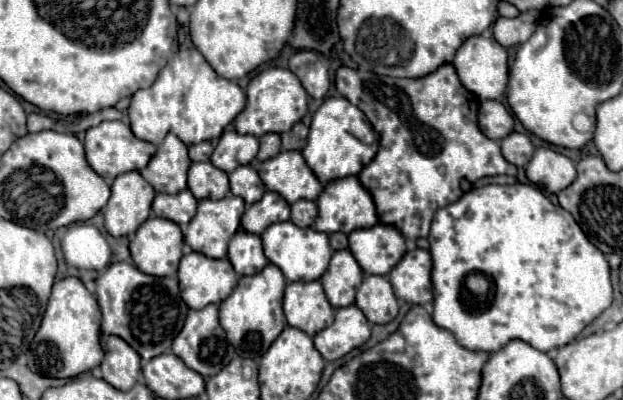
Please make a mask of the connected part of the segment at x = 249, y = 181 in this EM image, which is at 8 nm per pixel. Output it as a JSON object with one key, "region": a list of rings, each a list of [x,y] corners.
{"region":[[[251,164],[239,166],[229,174],[229,182],[231,182],[231,194],[241,196],[245,200],[245,204],[253,204],[257,200],[261,200],[261,196],[265,194],[265,184],[261,182],[259,174],[255,172],[255,168]]]}

